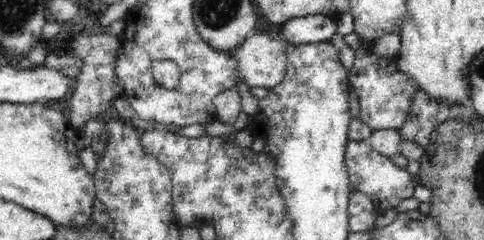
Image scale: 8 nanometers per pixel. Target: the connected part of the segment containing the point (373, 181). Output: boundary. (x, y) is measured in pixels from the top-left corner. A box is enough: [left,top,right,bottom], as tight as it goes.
[344,139,419,210]

